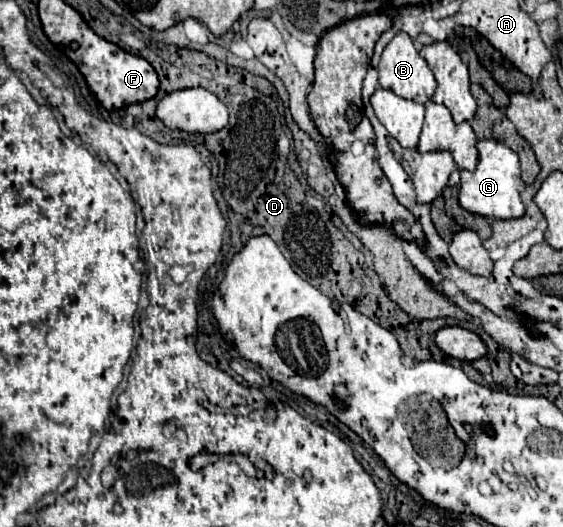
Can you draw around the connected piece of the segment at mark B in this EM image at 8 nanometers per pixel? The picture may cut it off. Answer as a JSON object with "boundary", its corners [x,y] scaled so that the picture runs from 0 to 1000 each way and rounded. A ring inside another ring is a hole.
{"boundary":[[[707,61],[693,76],[693,83],[682,91],[671,137],[675,137],[675,163],[679,167],[696,171],[700,178],[707,178],[714,186],[728,186],[728,190],[746,194],[746,197],[757,197],[774,171],[774,148],[771,148],[760,118],[742,102],[732,72],[721,61]]]}

